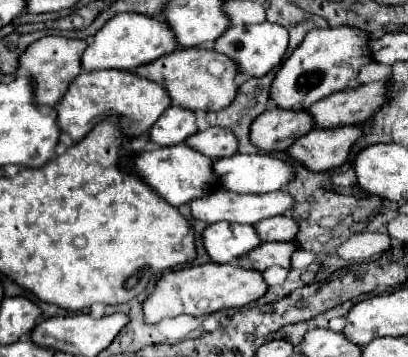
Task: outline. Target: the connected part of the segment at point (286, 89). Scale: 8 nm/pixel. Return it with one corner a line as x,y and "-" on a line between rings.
327,27
327,29
309,31
309,35
305,35
297,51
293,51
291,57
279,67
271,83
271,95
269,95
271,101
279,109
303,111
313,103
337,91
343,91
347,83
357,77
359,67
371,61
367,51
367,41
369,37
353,27
339,27
339,29

